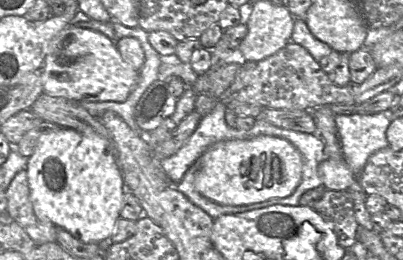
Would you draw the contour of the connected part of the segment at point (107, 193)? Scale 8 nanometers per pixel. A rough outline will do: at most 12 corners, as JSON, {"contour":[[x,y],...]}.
{"contour":[[45,129],[27,159],[42,221],[109,241],[125,184],[110,142]]}

